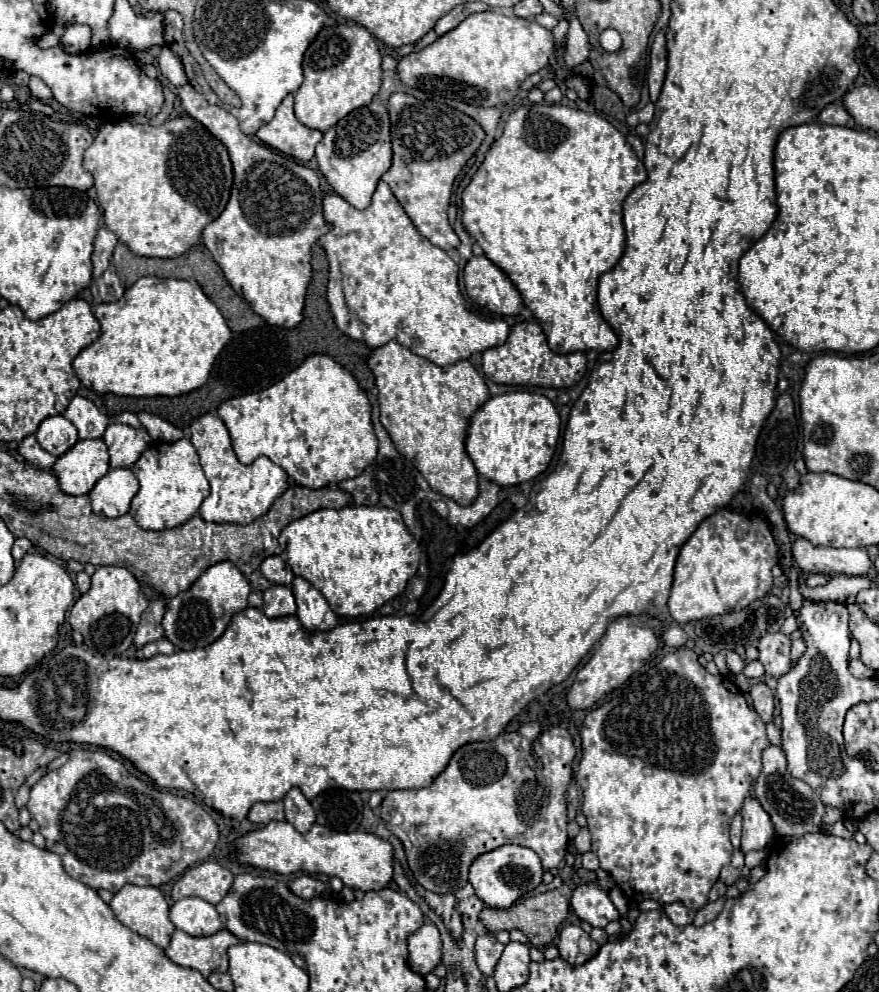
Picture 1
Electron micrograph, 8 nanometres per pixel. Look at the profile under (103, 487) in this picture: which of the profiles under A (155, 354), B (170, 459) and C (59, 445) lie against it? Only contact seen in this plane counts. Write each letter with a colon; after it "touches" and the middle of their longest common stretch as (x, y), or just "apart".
A: apart
B: touches (136, 491)
C: apart

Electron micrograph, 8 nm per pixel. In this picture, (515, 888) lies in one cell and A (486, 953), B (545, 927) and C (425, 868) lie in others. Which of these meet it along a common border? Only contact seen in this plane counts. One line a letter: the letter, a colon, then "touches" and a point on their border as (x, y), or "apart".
A: apart
B: touches (500, 908)
C: touches (484, 853)

